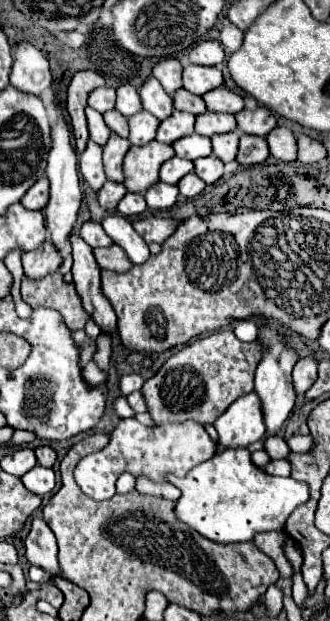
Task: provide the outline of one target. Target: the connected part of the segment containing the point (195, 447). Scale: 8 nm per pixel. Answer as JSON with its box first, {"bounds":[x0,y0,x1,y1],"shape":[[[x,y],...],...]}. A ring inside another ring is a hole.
{"bounds":[74,420,216,500],"shape":[[[120,420],[116,430],[110,434],[110,444],[98,452],[82,458],[74,470],[76,482],[94,500],[108,500],[116,492],[116,480],[120,472],[130,472],[134,476],[146,474],[154,482],[164,482],[166,474],[174,474],[178,478],[186,476],[196,464],[212,458],[216,454],[216,446],[210,440],[204,426],[196,422],[180,422],[148,428],[138,420]]]}

